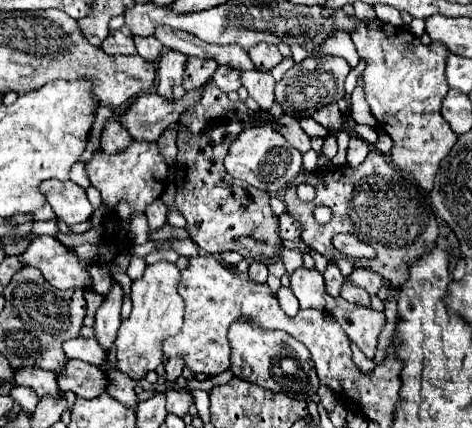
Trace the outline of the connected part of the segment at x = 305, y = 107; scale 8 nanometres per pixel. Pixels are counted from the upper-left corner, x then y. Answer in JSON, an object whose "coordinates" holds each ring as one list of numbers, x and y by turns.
{"coordinates":[[318,57,318,59,304,59,296,63,292,69,286,71,280,83,276,83,274,95,276,103,282,107,284,115,302,119,312,117,324,105,336,103,344,97,344,79,350,73,350,65,342,57]]}

